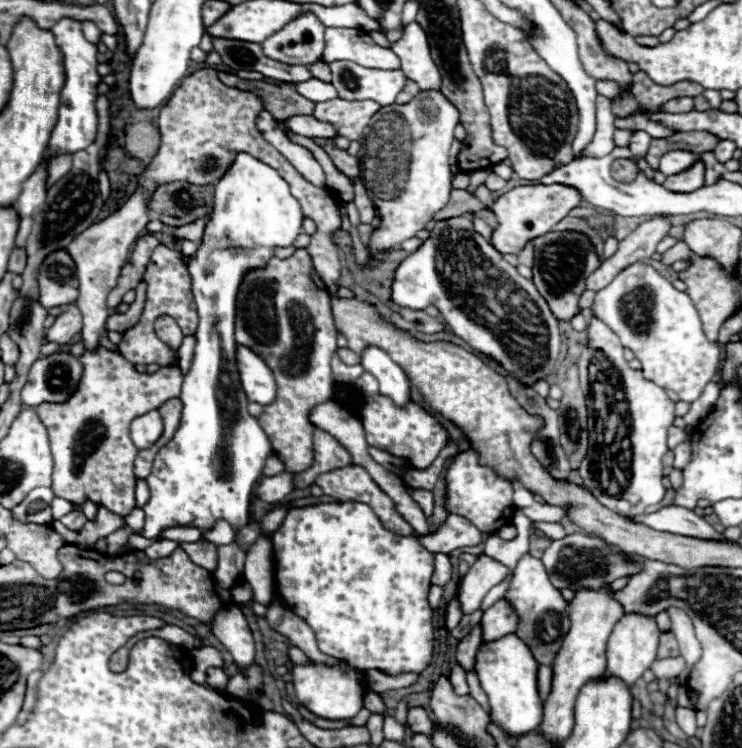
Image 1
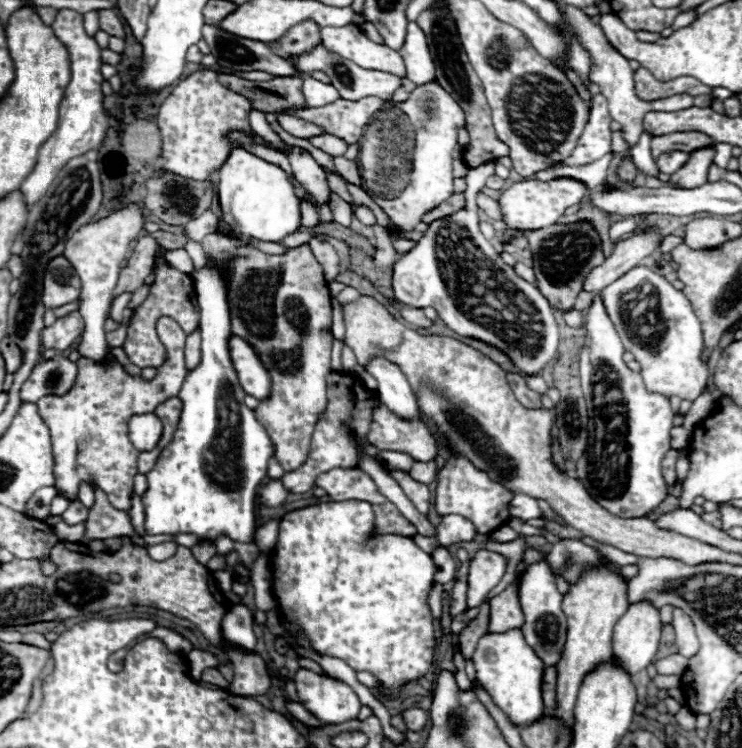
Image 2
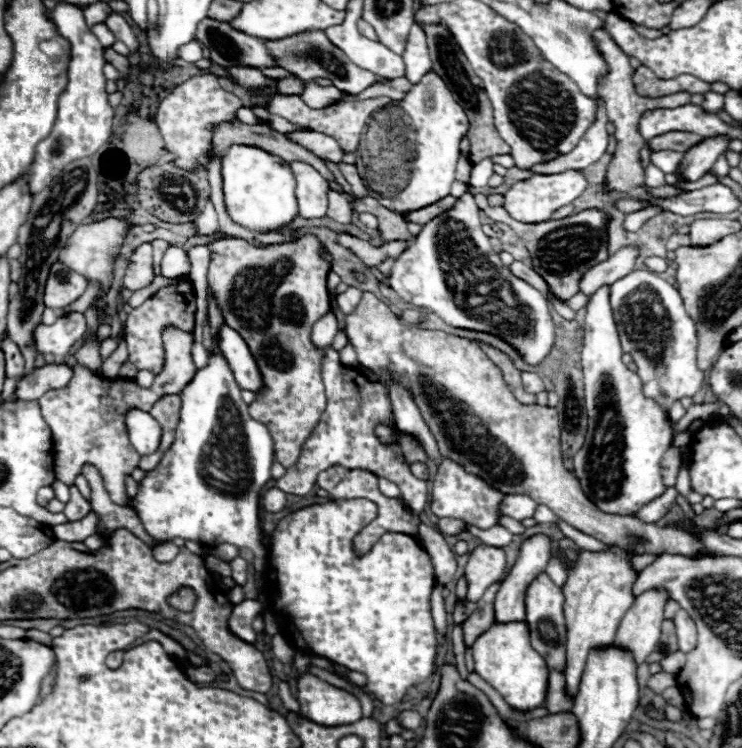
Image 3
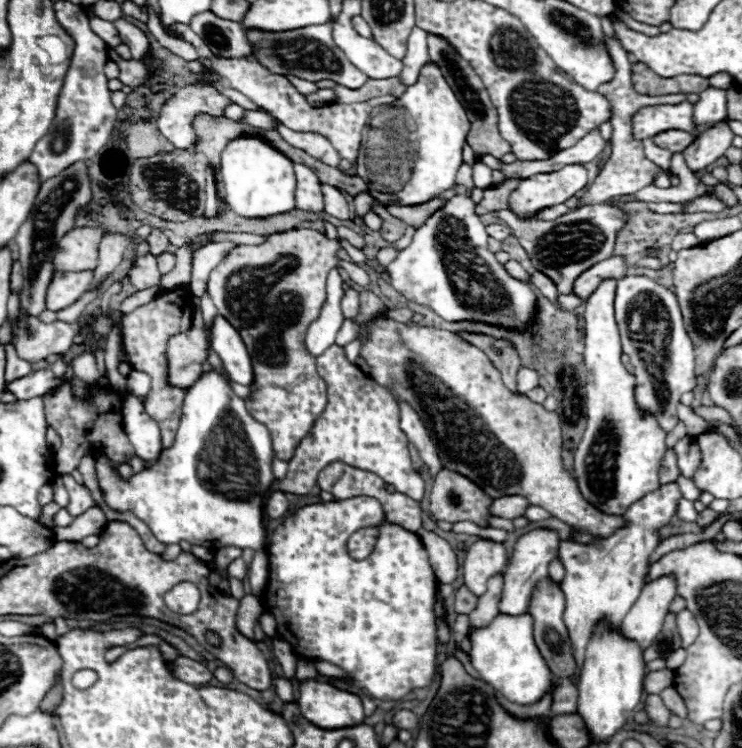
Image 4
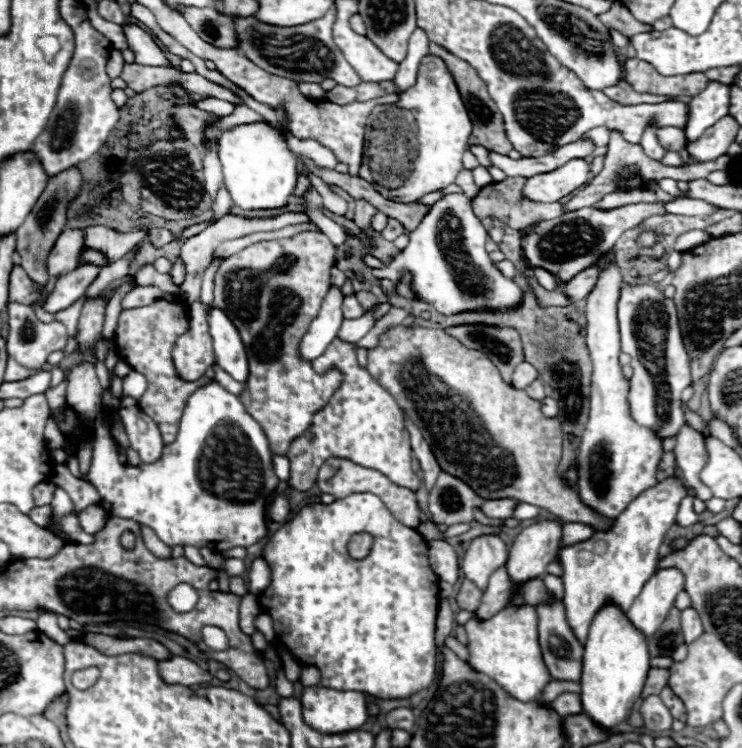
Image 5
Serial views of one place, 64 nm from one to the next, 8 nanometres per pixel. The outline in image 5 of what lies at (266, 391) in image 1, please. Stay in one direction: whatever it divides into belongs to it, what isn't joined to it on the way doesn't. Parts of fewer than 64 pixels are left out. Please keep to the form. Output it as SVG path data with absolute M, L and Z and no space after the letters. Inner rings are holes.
M212 308L208 312L208 326L212 336L212 348L216 354L216 362L238 382L248 380L248 356L244 350L244 342L236 330L236 326L230 322L230 318L218 310Z

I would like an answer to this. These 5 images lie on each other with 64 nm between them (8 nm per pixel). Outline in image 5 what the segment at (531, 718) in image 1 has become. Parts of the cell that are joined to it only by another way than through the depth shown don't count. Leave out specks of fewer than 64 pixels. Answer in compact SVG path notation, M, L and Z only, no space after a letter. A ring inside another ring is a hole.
M534 606L522 608L504 608L490 620L468 620L468 650L470 664L474 670L486 674L496 684L500 684L508 696L514 696L520 702L534 700L542 694L544 686L552 680L548 668L542 660L538 648L538 616Z

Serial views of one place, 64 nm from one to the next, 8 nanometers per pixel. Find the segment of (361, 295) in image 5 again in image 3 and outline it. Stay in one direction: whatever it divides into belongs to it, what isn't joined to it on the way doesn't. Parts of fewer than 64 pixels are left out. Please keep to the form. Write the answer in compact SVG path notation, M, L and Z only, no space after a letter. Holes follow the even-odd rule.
M370 292L362 294L360 304L346 318L346 336L356 350L358 362L370 370L390 368L398 372L436 438L442 458L462 464L468 472L482 476L504 494L526 494L536 500L536 504L546 504L576 530L604 544L620 546L634 556L682 554L696 558L716 554L686 532L646 524L632 516L606 514L590 502L578 478L562 464L556 408L520 404L506 386L500 368L478 344L440 330L420 330L402 324L390 308Z

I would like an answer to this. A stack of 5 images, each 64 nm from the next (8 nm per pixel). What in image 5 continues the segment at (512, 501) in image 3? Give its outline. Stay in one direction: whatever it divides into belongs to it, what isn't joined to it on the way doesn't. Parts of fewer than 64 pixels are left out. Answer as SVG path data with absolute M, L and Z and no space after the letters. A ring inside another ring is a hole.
M486 500L482 512L490 518L512 518L512 512L520 504L518 500Z

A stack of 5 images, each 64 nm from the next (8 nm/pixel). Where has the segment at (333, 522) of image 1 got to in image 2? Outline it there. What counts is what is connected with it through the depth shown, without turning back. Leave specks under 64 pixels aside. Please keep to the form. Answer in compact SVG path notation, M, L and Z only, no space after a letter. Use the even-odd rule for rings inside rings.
M360 500L328 502L328 504L318 504L318 506L308 506L308 508L300 508L300 510L288 512L282 518L282 522L280 522L278 540L276 540L276 546L272 550L272 558L270 558L270 572L272 572L272 594L274 594L276 602L278 602L278 608L280 608L282 616L286 616L288 620L294 620L294 622L302 624L302 628L308 632L314 648L320 654L346 660L356 672L368 670L368 672L376 674L382 680L382 684L384 684L382 686L384 694L396 698L398 690L402 688L404 682L416 680L416 678L424 676L432 668L436 638L434 638L434 618L432 618L432 612L428 608L428 594L430 594L430 588L434 584L434 572L436 572L434 560L432 560L430 554L422 552L422 548L418 548L414 544L414 540L408 538L408 536L374 534L374 510L372 510L372 506L368 502L360 502ZM346 520L350 520L350 536L344 536L346 534Z

